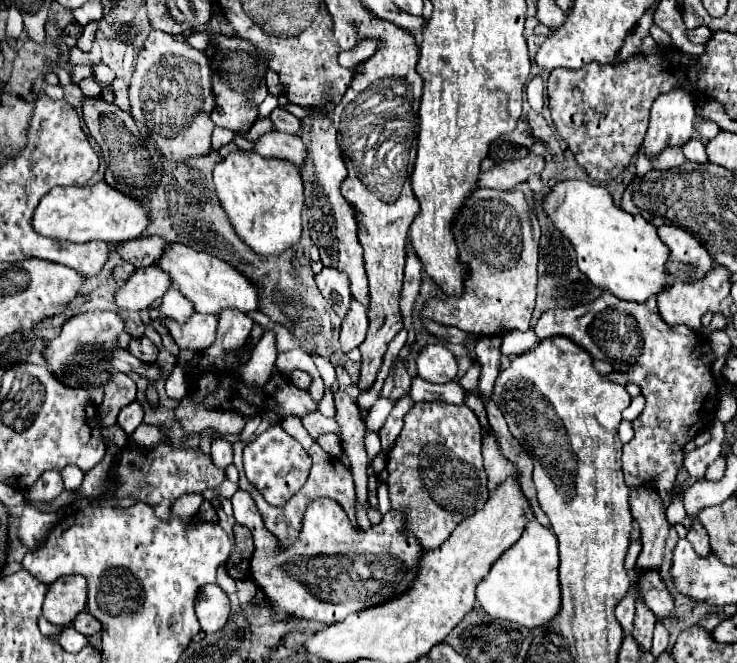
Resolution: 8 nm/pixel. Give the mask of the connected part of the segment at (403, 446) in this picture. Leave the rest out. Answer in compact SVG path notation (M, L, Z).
M444 401L419 402L404 417L404 429L388 453L388 489L392 509L406 513L406 529L412 531L424 549L440 547L466 517L482 509L488 501L486 473L482 465L482 427L470 407L456 407Z

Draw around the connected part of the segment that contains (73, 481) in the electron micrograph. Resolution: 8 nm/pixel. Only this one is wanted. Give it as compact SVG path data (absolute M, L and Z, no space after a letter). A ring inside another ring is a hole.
M64 467L62 469L62 477L64 477L64 485L66 489L78 489L84 481L84 471L80 471L80 467Z

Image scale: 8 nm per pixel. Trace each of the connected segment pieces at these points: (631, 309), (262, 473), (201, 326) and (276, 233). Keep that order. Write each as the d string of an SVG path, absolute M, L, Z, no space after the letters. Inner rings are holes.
M608 291L588 305L546 311L534 331L540 339L556 335L568 337L594 359L610 363L614 371L624 373L630 383L642 389L646 407L632 421L634 439L624 445L622 471L630 491L650 485L660 495L666 509L672 503L676 477L686 457L684 445L706 431L716 413L718 383L710 373L714 353L708 341L698 331L684 325L664 323L658 313L656 297L636 303L622 301Z
M270 427L266 433L250 441L244 449L244 471L248 475L248 481L254 483L264 499L272 505L284 505L308 479L312 467L312 459L308 453L292 439L288 433L282 431L282 427Z
M196 313L192 315L192 319L188 319L188 323L172 323L168 331L180 349L200 353L212 347L212 343L216 341L216 327L218 327L216 315Z
M236 151L230 153L214 167L214 187L222 209L226 211L232 229L236 235L258 255L280 255L288 247L300 241L302 237L302 207L304 207L304 185L300 177L300 169L292 167L292 163L284 163L282 159L264 159L258 153Z

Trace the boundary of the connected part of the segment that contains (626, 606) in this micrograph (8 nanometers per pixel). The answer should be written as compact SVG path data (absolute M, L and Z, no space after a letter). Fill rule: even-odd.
M628 593L616 607L616 619L620 621L626 635L632 633L634 627L634 595Z

